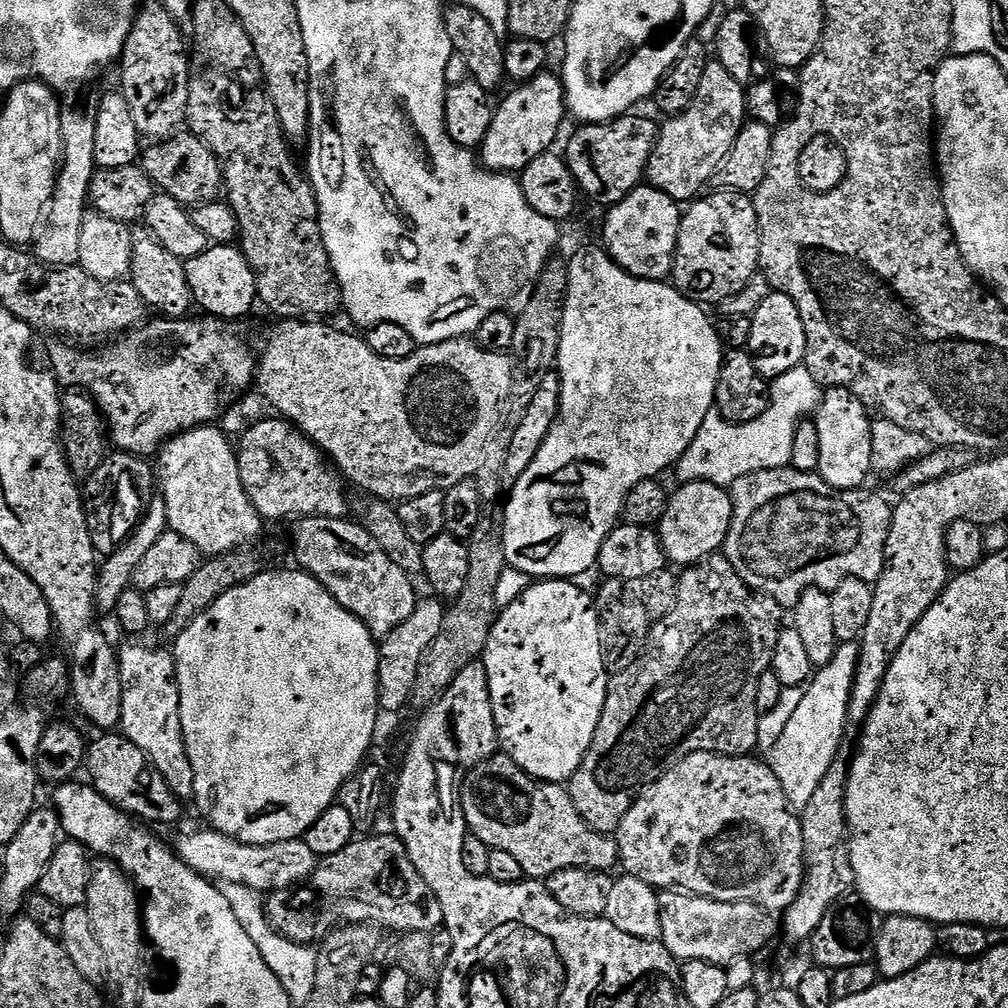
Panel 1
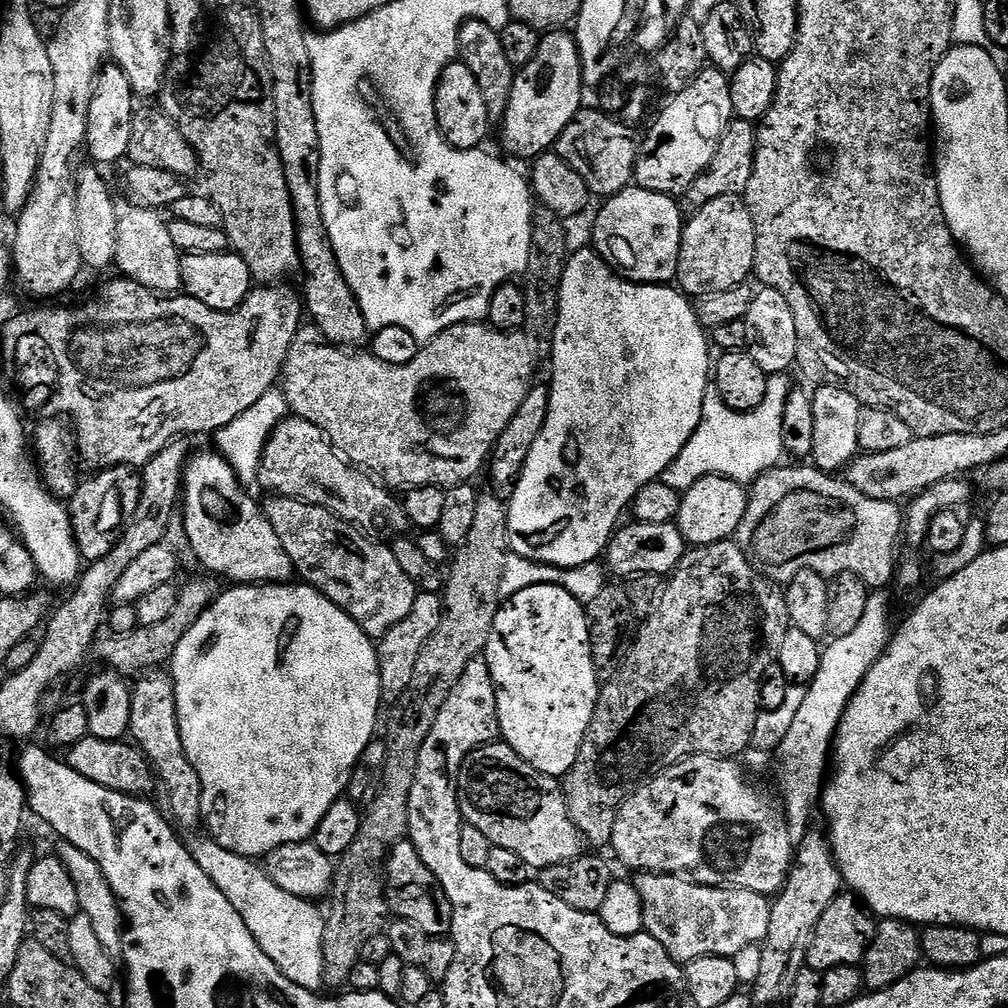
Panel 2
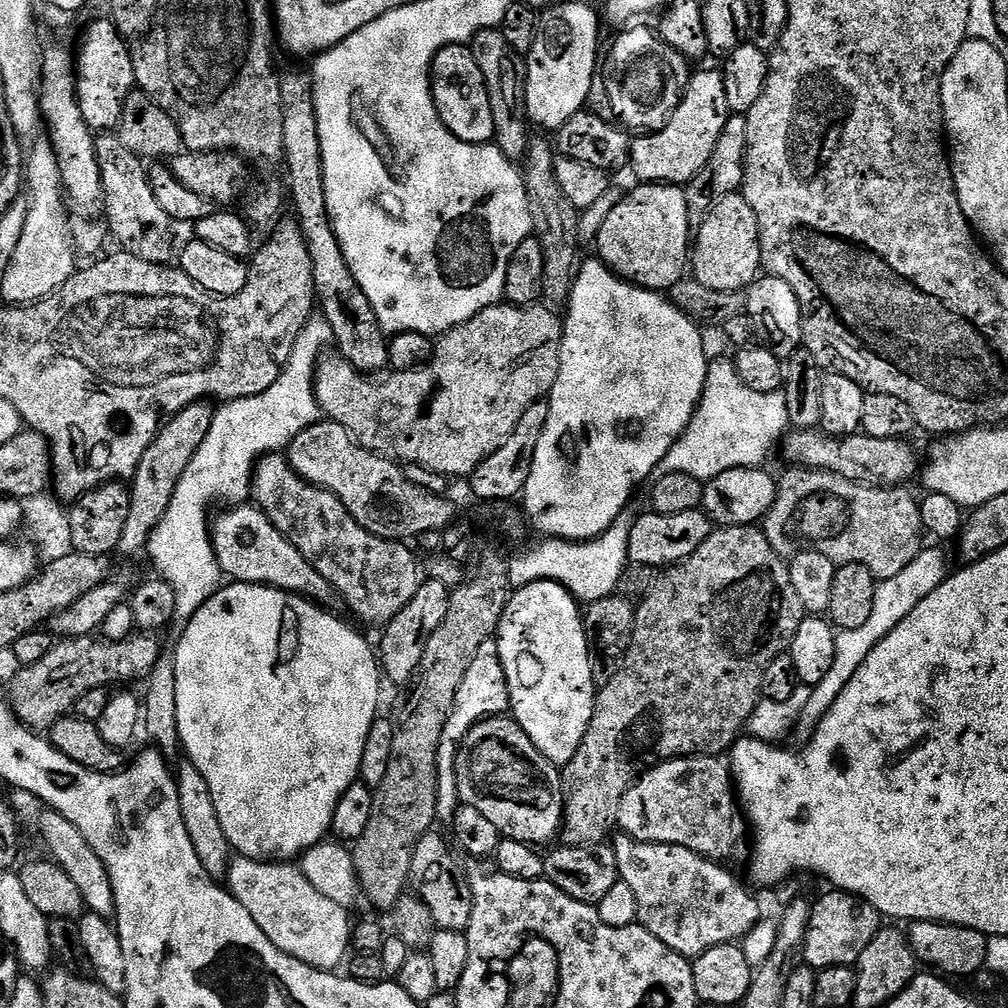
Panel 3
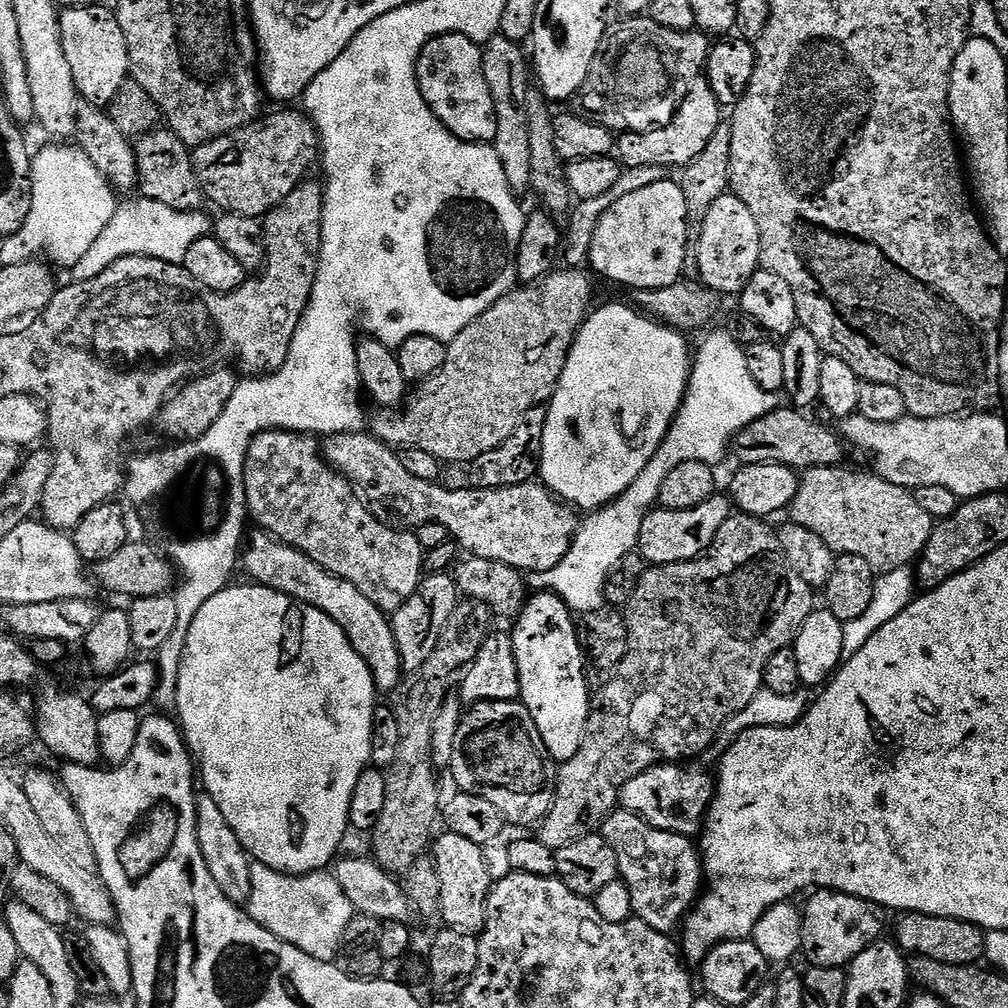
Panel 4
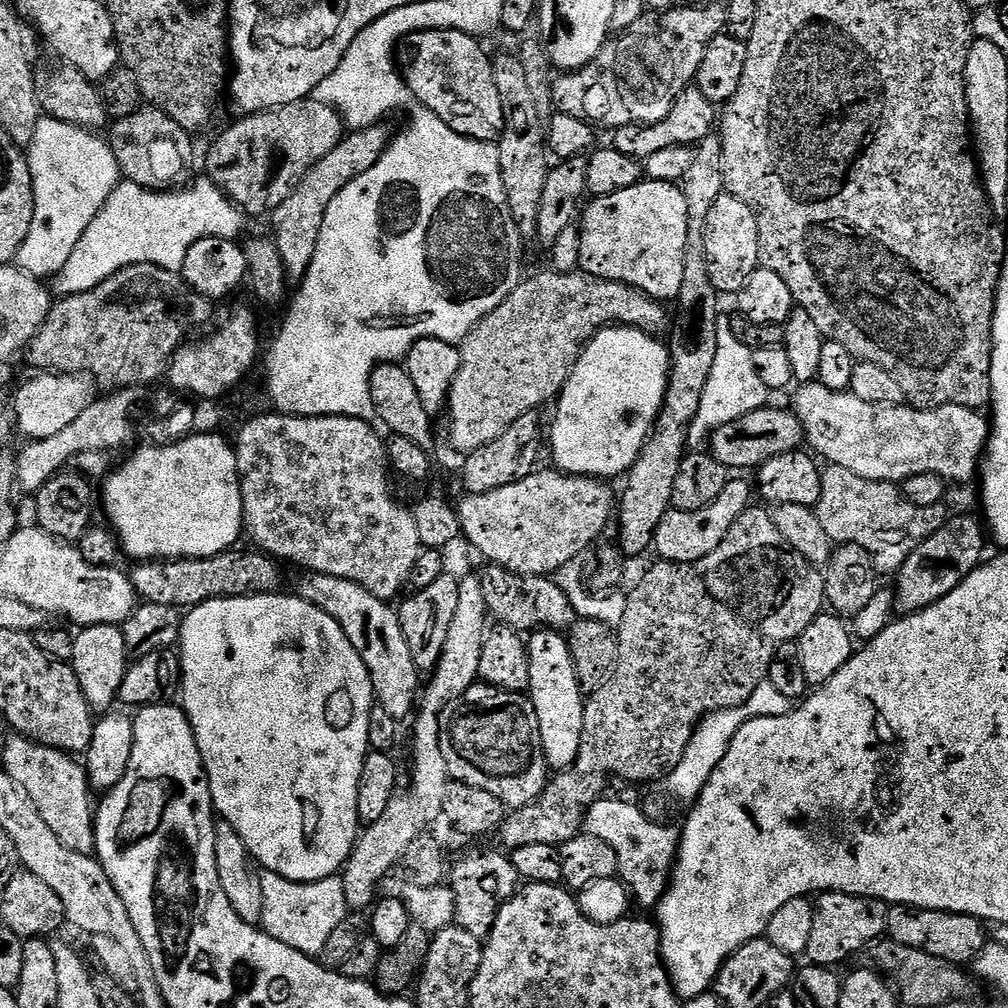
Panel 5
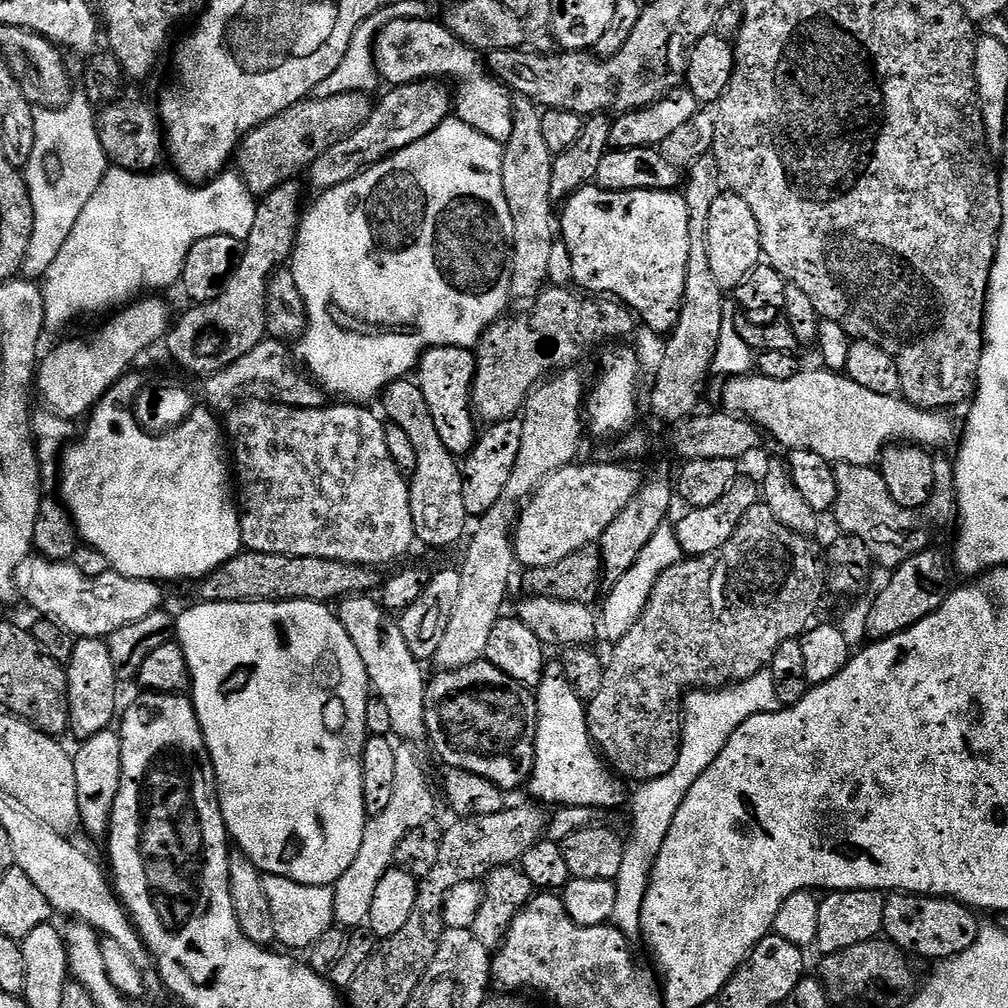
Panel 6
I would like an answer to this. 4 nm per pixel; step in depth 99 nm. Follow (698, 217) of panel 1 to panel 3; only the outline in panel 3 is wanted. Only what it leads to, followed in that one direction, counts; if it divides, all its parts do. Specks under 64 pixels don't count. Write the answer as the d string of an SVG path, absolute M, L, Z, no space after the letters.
M743 195L724 196L713 203L708 217L702 222L702 230L694 236L690 248L690 272L702 286L710 286L710 290L735 292L747 289L761 275L758 218Z

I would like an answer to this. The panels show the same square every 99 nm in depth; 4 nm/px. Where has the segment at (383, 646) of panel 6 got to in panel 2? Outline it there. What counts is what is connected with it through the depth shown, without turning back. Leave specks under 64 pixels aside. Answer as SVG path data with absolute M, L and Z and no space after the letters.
M215 450L200 452L191 457L184 470L184 486L182 489L182 520L188 527L188 540L197 558L205 564L209 573L215 574L236 586L250 584L279 584L293 579L294 567L278 530L270 522L267 511L254 497L248 496L239 476L227 460Z

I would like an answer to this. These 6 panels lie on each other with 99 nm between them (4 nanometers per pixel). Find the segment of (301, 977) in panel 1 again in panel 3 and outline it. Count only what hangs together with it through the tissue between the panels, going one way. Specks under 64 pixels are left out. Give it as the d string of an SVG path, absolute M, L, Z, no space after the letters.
M237 855L230 865L226 887L238 903L246 906L246 914L258 922L262 934L290 958L298 958L298 962L323 972L336 972L344 955L350 952L354 924L348 921L349 909L326 898L300 873L299 867Z

